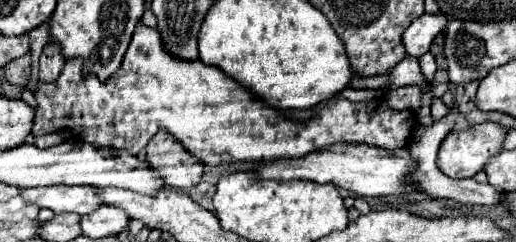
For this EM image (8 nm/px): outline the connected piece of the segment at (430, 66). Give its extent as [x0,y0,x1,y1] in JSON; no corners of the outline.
[419,53,437,83]

